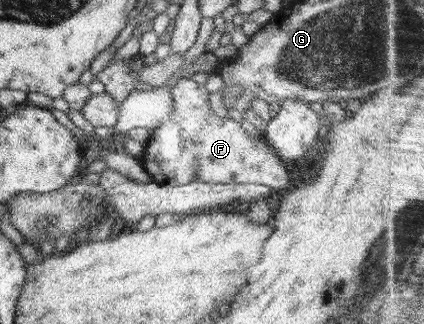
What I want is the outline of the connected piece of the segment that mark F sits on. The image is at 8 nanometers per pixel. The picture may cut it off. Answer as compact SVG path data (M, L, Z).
M180 78L178 83L172 87L171 90L172 99L173 99L173 110L169 115L169 118L162 122L162 125L159 125L151 134L148 136L145 150L143 155L139 158L144 164L144 169L151 175L151 178L158 185L168 184L171 186L183 186L188 185L195 181L196 177L200 181L209 184L260 184L267 185L271 187L272 190L278 190L285 192L290 186L290 177L288 176L290 172L290 166L282 161L282 159L276 154L276 151L268 145L267 141L263 138L262 134L258 134L256 137L252 137L251 133L248 133L238 122L233 118L224 118L218 116L214 110L210 107L208 95L209 92L206 89L205 85L200 85L196 81L191 81L189 78Z

